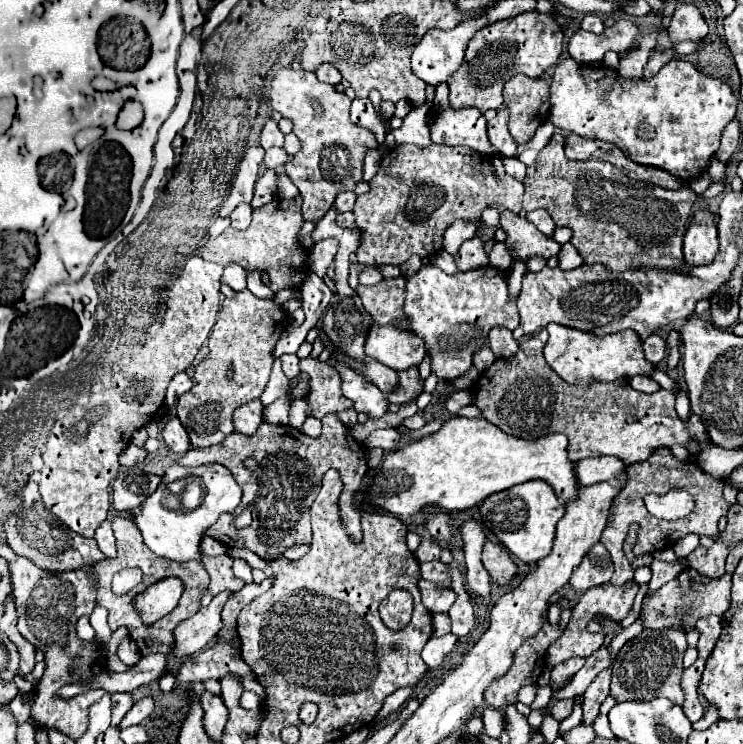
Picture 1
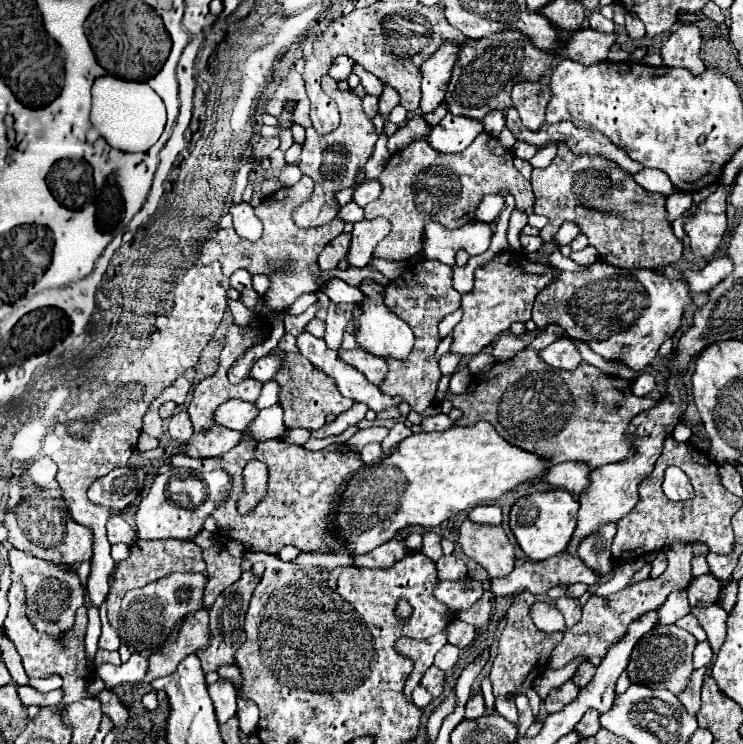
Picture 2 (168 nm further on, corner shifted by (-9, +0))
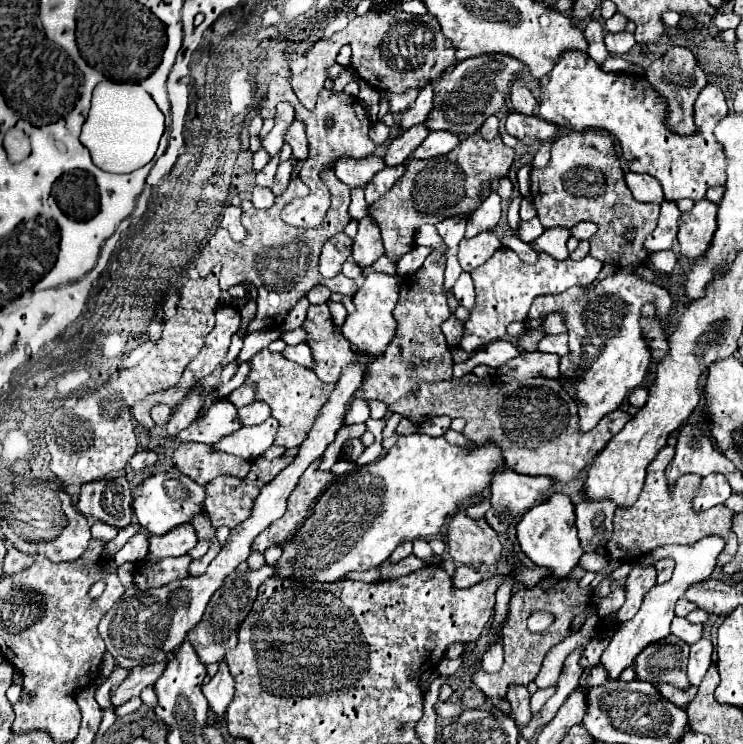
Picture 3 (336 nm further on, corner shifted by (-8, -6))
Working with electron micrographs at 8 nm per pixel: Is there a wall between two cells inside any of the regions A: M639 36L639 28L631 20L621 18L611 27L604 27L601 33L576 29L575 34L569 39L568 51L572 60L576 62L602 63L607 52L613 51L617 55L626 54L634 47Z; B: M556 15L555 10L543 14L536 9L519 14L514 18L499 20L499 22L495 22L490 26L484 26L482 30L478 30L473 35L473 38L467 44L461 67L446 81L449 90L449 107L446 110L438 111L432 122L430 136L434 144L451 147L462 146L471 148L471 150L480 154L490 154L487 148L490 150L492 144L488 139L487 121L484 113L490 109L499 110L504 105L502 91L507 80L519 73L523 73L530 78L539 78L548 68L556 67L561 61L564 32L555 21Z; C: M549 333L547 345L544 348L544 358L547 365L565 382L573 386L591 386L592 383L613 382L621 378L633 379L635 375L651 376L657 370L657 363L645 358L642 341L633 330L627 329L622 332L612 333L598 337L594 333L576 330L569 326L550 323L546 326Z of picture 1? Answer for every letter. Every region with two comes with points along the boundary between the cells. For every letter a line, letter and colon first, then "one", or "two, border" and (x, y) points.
A: one
B: two, border (449, 107), (461, 108), (474, 105), (483, 113)
C: one

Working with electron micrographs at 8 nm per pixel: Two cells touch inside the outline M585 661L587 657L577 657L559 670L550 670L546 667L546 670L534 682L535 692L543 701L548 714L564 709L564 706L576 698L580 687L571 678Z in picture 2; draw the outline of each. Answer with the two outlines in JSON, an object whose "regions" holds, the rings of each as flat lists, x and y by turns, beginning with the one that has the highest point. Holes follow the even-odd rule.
{"regions":[[[577,657,559,670,550,670,550,668,546,667,546,670,544,670,544,672,540,674,540,677,534,682,535,692,538,693,540,699,543,701,550,690,559,688,559,686,562,686,568,679,573,678,578,667,585,661,587,661,587,657]],[[571,679,564,682,559,688,550,690,542,702,546,712,550,714,564,709,564,706,567,706,572,700,574,700,574,698,576,698,579,691,580,687,578,687,578,685,575,684,575,681]]]}

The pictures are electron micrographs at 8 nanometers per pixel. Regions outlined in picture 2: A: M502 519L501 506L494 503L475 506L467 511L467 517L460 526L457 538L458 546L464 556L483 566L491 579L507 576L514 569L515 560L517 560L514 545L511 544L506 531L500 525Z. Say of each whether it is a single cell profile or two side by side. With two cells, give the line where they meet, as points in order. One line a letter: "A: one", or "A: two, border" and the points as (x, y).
A: two, border (466, 517), (482, 524), (499, 525)

